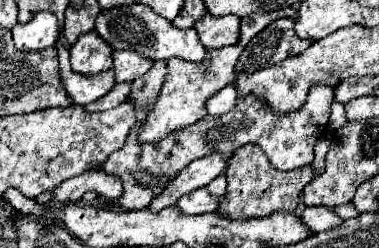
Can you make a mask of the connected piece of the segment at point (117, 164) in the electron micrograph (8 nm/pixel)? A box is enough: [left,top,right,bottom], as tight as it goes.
[102,61,334,211]

